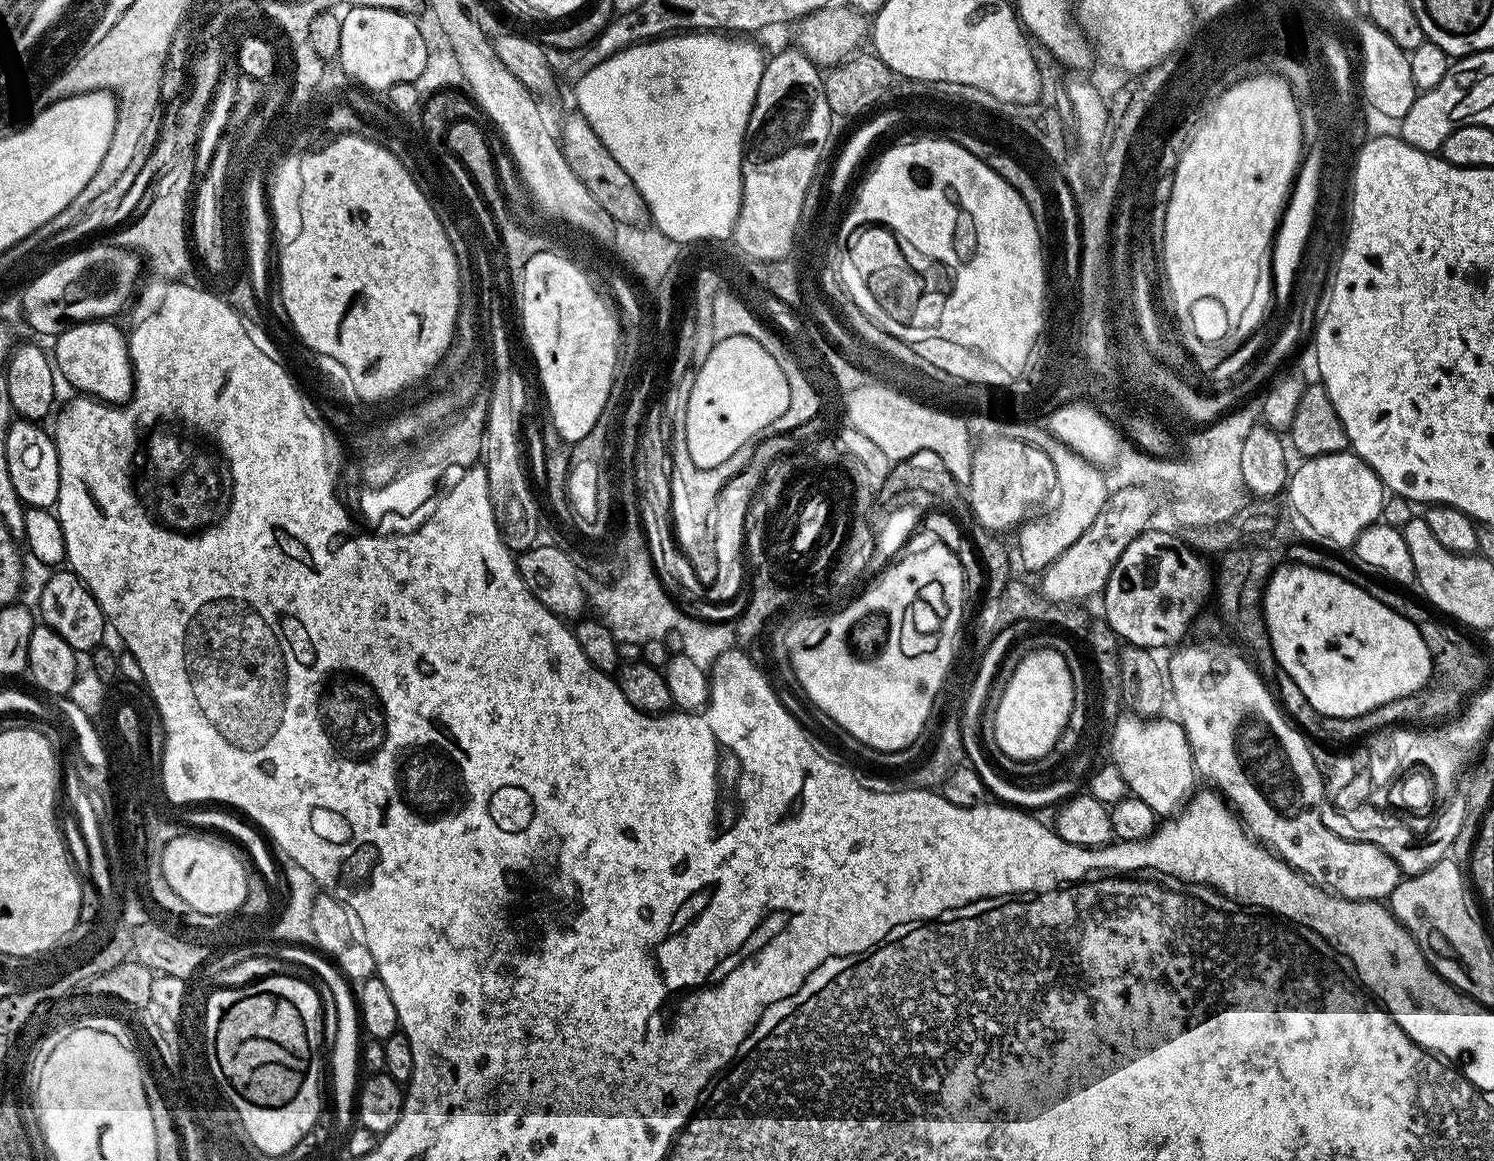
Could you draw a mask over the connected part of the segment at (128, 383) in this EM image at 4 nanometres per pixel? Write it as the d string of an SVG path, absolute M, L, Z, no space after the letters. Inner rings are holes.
M88 321L69 325L53 341L54 368L80 394L87 394L106 404L124 404L132 396L132 360L125 333L113 321Z

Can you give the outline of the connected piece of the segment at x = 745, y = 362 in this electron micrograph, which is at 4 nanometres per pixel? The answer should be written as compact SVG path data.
M754 338L717 340L706 363L695 369L690 402L686 406L686 450L690 450L694 466L717 468L728 460L736 460L740 451L743 453L757 437L771 429L768 428L771 424L772 427L779 425L782 414L786 414L786 406L790 406L790 386L786 382L786 374L782 374L782 366L774 362L769 348Z

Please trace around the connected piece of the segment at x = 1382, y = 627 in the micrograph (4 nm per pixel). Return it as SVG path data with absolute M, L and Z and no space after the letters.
M1294 563L1277 567L1263 586L1262 607L1279 671L1294 678L1321 717L1354 718L1403 696L1414 697L1428 688L1428 679L1434 675L1432 655L1414 622L1322 568Z

